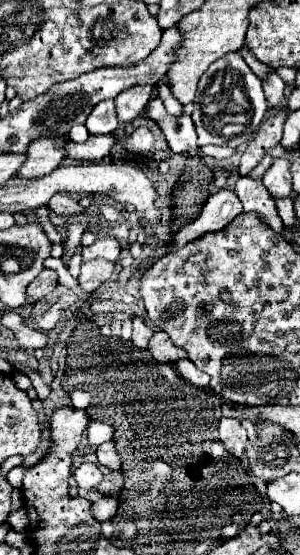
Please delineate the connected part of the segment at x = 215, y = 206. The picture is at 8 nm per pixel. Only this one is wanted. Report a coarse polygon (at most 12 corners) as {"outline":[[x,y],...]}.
{"outline":[[229,188],[211,194],[197,220],[183,226],[173,246],[225,228],[243,212]]}

